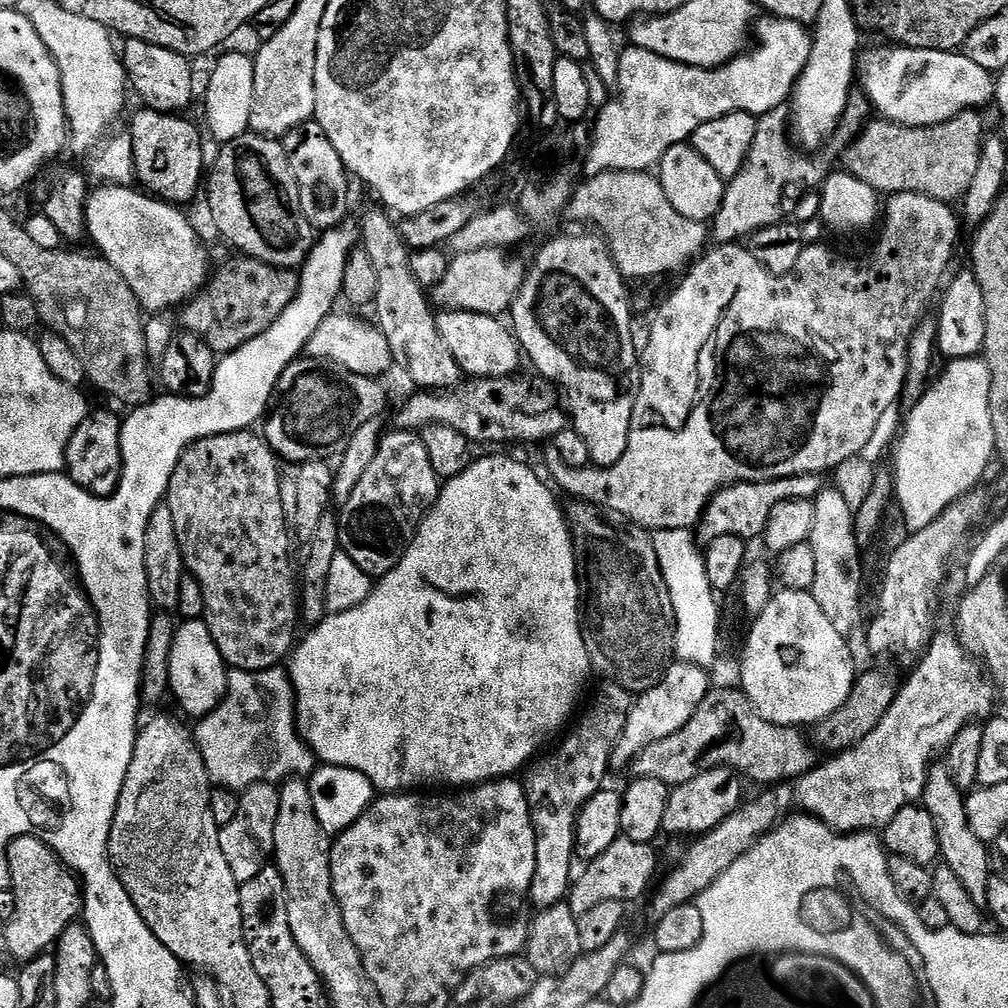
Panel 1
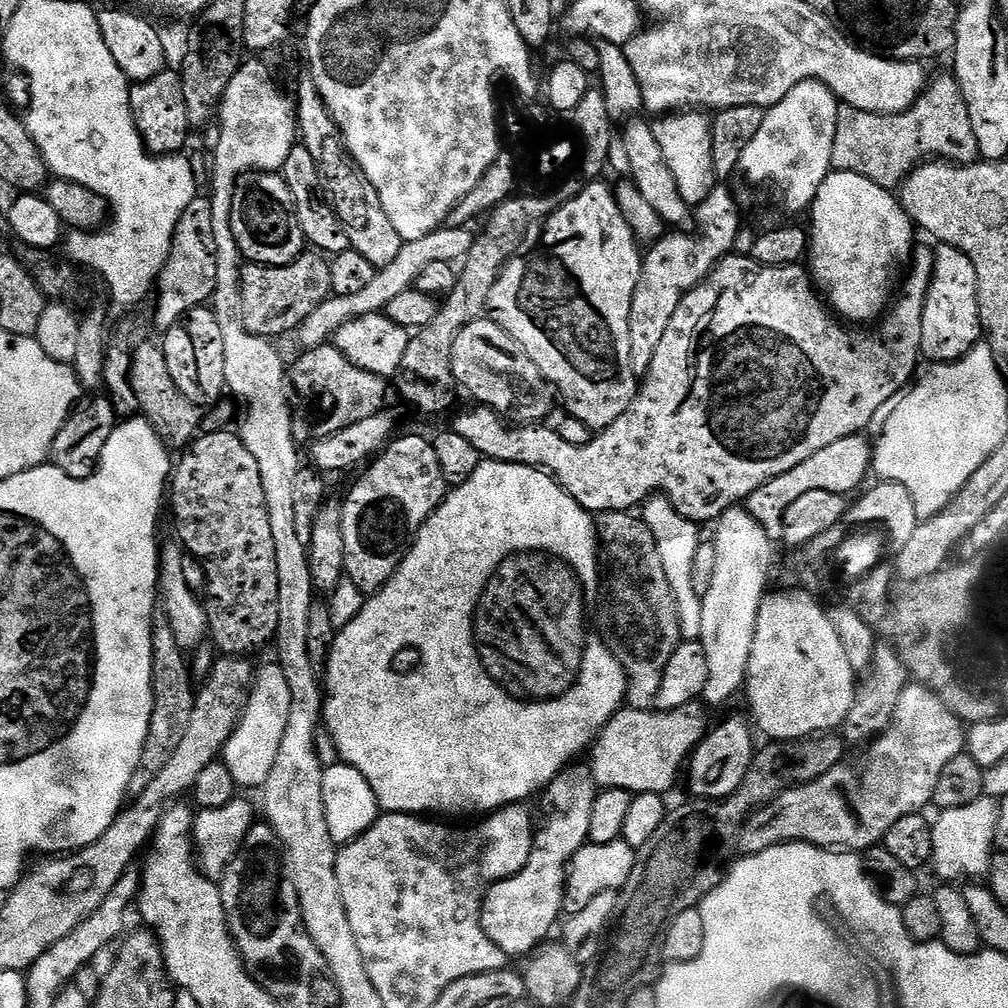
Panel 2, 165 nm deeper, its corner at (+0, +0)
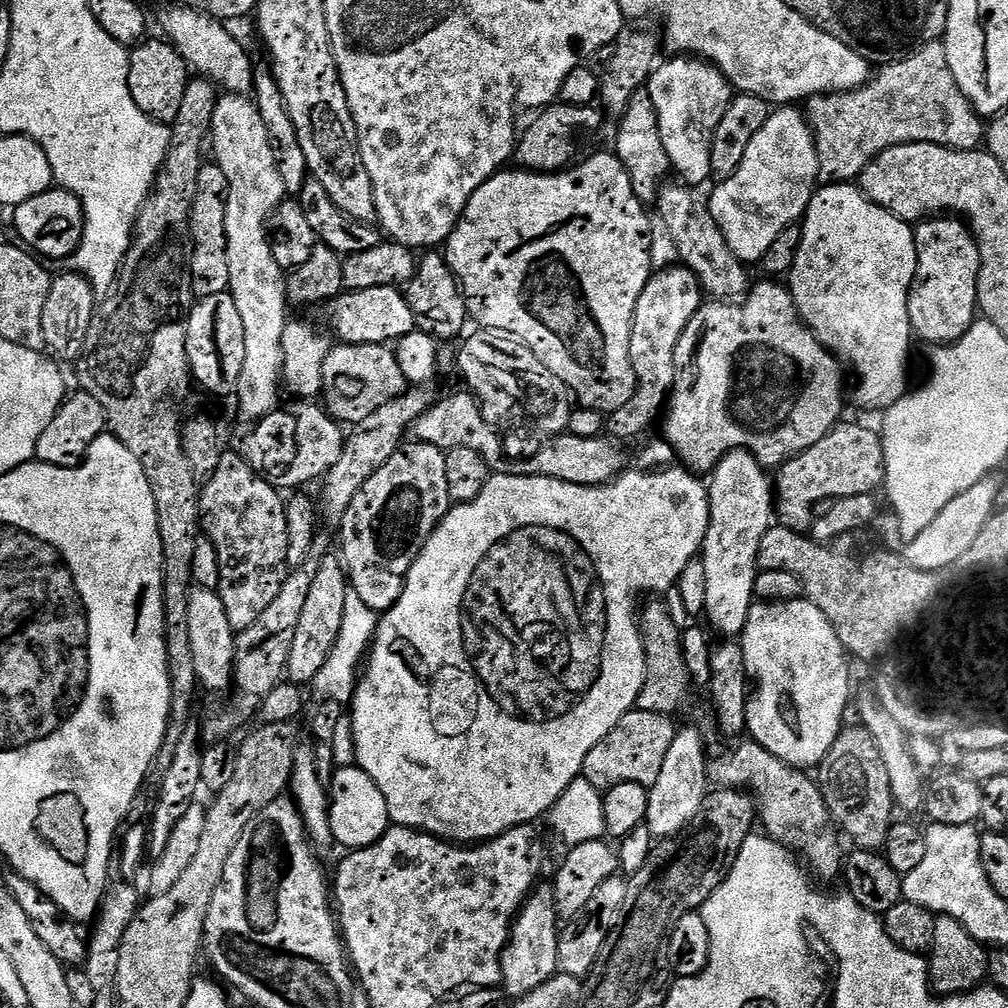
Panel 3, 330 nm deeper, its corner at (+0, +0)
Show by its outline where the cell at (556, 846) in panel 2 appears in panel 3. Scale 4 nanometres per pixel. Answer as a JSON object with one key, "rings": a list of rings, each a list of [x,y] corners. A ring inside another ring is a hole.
{"rings":[[[540,886],[524,901],[523,908],[512,921],[510,939],[500,956],[500,979],[509,997],[519,998],[538,990],[558,969],[558,917],[551,887]]]}

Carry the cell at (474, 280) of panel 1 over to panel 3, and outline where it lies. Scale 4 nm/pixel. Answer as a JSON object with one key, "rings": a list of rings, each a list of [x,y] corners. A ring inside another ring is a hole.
{"rings":[[[374,286],[374,290],[345,291],[327,305],[328,324],[336,331],[337,341],[346,344],[391,345],[414,331],[412,311],[399,287]]]}

